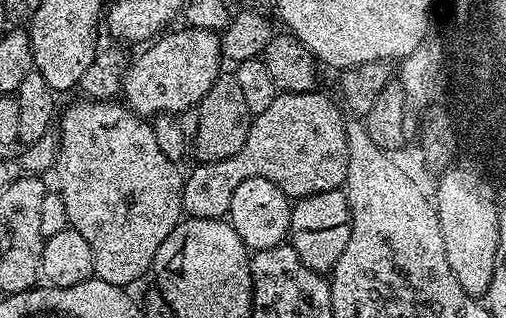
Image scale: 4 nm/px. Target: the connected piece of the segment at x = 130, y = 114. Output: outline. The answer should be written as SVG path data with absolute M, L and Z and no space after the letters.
M121 94L97 99L81 96L79 100L73 101L62 113L60 111L55 122L56 148L51 169L51 188L52 191L53 188L57 191L54 192L55 199L59 201L63 210L65 231L75 234L75 238L79 238L79 242L83 242L83 246L87 246L87 254L91 258L91 270L94 277L102 284L114 286L129 284L132 280L139 279L140 276L148 277L150 275L149 267L151 266L155 246L159 246L159 242L167 234L167 230L175 227L183 215L183 184L182 181L177 181L177 172L173 169L174 157L165 152L159 146L159 142L155 142L155 138L151 138L149 121L143 114L141 116L136 108L138 105L136 103L131 104L123 97L124 95Z

